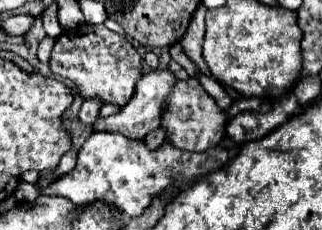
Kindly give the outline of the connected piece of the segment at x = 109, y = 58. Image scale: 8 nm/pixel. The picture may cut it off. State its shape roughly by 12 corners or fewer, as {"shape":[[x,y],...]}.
{"shape":[[83,23],[55,39],[49,69],[83,99],[125,107],[141,57]]}

